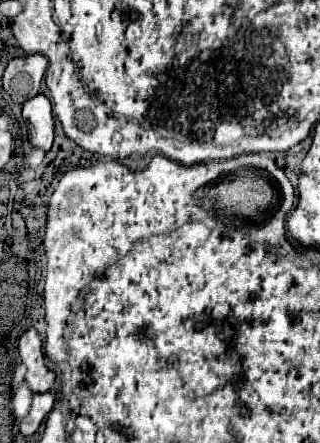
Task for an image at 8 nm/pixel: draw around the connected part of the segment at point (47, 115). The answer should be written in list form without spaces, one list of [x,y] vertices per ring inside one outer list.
[[[36,95],[22,107],[22,117],[28,129],[28,141],[40,151],[50,151],[54,141],[54,115],[52,103],[46,95]]]

